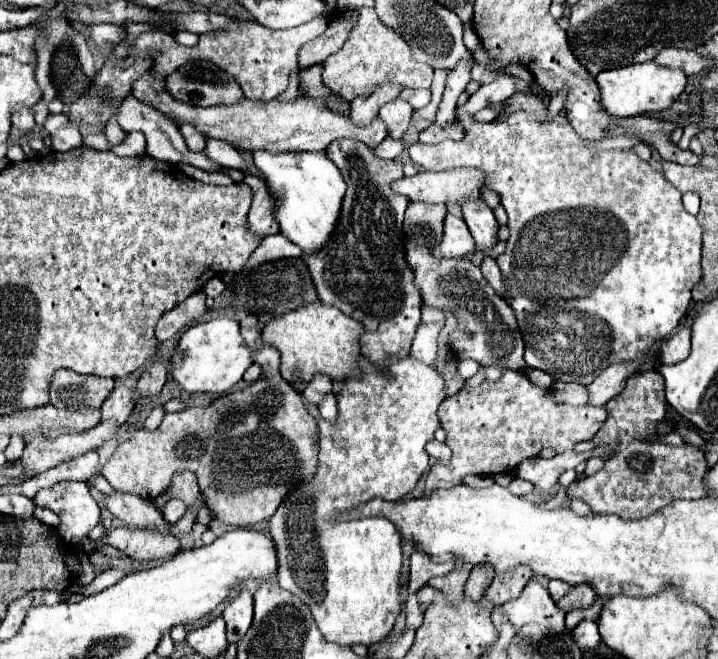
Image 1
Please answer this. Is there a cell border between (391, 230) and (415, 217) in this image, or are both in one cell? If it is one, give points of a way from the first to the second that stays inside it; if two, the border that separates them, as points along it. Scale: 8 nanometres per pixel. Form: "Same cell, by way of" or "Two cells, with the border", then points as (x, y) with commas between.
Two cells, with the border (411, 202), (403, 218), (403, 242), (406, 263), (408, 263), (412, 273), (414, 273), (414, 285), (422, 296), (423, 304)

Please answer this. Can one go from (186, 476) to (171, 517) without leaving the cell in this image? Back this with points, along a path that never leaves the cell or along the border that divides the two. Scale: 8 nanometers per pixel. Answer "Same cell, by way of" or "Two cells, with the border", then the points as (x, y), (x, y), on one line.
Two cells, with the border (159, 510), (170, 499), (173, 498), (181, 499), (186, 504), (187, 510)

